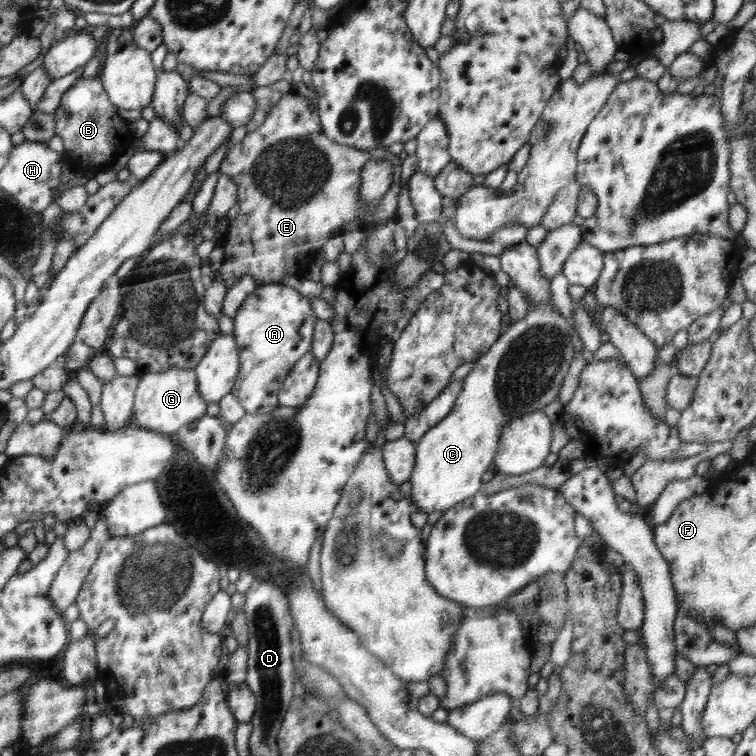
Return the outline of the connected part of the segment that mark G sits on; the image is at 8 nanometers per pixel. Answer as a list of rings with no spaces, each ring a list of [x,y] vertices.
[[[172,368],[160,374],[148,373],[139,377],[133,402],[132,424],[175,437],[179,428],[206,415],[206,402],[198,392],[195,370]]]

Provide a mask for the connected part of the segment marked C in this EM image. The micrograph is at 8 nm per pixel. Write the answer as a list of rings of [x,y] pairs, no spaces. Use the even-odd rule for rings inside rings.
[[[521,243],[504,250],[499,258],[509,282],[522,292],[528,314],[510,325],[488,352],[474,361],[452,412],[416,443],[408,499],[428,515],[444,512],[480,492],[482,476],[494,462],[503,426],[519,416],[542,410],[554,400],[575,353],[569,323],[551,302],[550,281],[540,273],[537,248]]]

